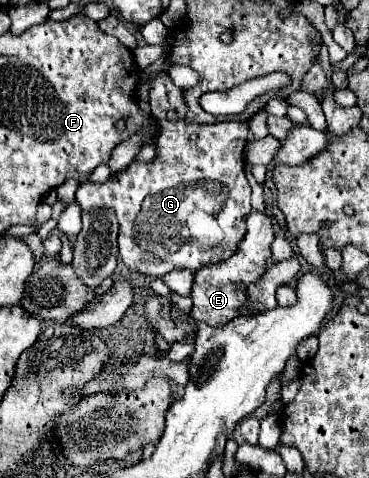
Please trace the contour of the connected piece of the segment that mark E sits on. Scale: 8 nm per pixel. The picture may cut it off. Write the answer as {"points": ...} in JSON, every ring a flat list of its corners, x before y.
{"points":[[252,211,246,217,246,225,248,225,248,233,244,237,244,241,238,245,238,251,216,265,206,265,200,267,194,275,194,285,192,285,192,317,196,321,204,321,210,327,224,327,230,319,242,315,242,307,248,303,248,295,242,293,242,287,248,287,252,283,256,283,264,273,266,273,266,263,272,257,270,253,270,245,274,239,274,231,272,231,272,219,266,213,258,213]]}

